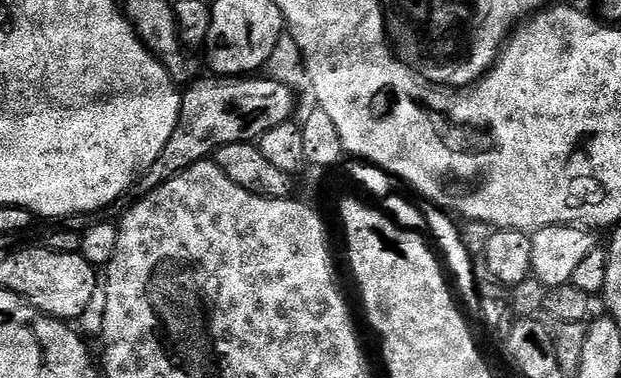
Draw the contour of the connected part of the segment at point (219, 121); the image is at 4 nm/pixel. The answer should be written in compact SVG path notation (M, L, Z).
M211 75L208 78L201 77L184 90L180 96L177 127L174 128L173 135L169 135L165 151L157 155L157 163L149 167L149 171L135 182L128 193L107 206L105 213L108 218L124 217L139 200L149 195L149 191L169 183L169 179L193 167L195 162L210 158L219 146L232 145L238 141L258 142L259 136L269 131L269 127L277 127L296 116L296 94L288 85L274 81L269 75L264 76L264 79L245 75Z

